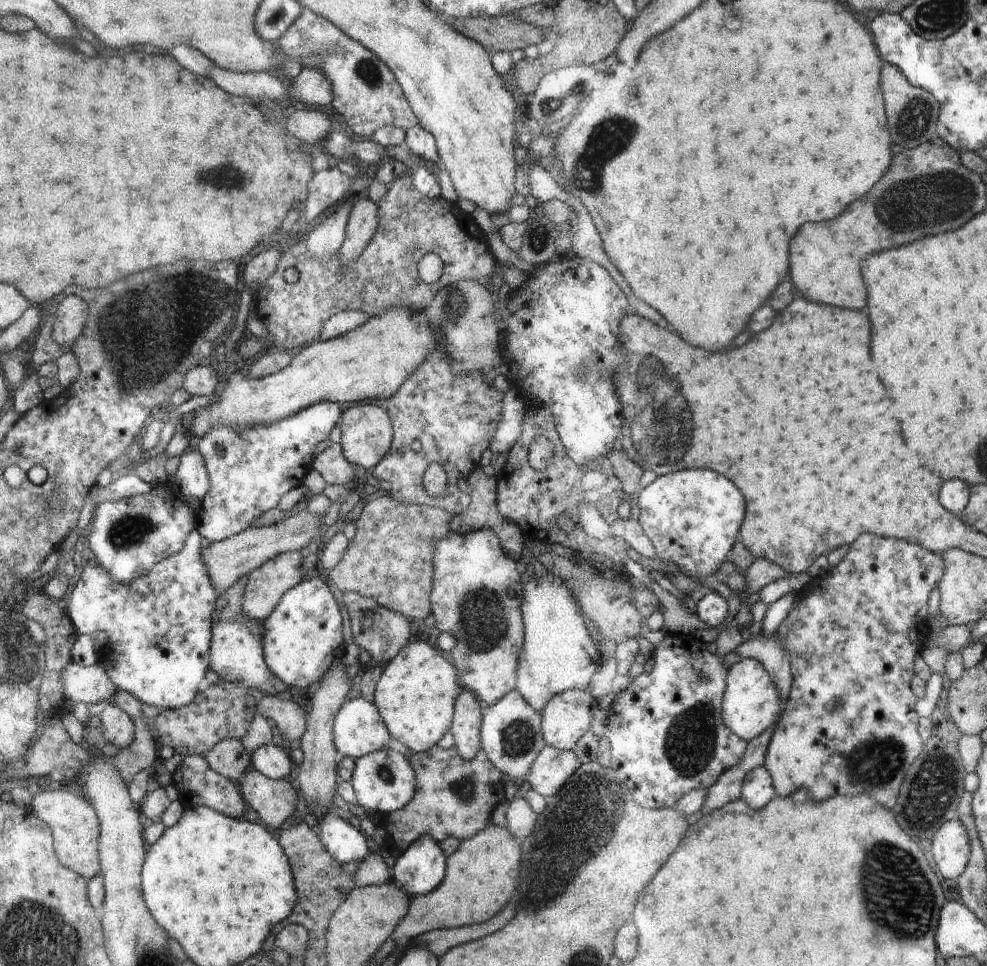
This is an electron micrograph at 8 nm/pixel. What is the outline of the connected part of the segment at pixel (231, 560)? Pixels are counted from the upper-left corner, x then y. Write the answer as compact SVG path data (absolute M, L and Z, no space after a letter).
M307 509L293 510L280 522L274 522L267 527L254 526L231 539L211 543L203 548L204 562L211 573L212 582L220 593L228 592L242 577L248 577L252 571L262 567L264 563L283 553L300 551L312 540L322 538L320 525L324 517L319 517Z

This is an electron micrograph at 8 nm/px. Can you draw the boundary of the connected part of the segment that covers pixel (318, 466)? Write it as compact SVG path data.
M341 443L328 446L316 457L315 469L328 485L353 485L355 465L343 455Z

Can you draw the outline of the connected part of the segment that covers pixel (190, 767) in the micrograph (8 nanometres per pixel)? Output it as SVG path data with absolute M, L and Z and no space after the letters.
M188 755L182 766L172 773L170 783L179 790L179 801L186 811L198 806L208 806L232 818L244 819L244 814L248 810L247 800L239 783L217 773L205 755Z

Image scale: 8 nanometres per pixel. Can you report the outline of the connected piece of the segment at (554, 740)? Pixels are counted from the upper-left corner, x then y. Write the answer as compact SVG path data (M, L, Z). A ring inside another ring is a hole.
M574 689L556 695L556 700L543 708L543 733L546 745L572 751L590 731L592 694L589 690Z

